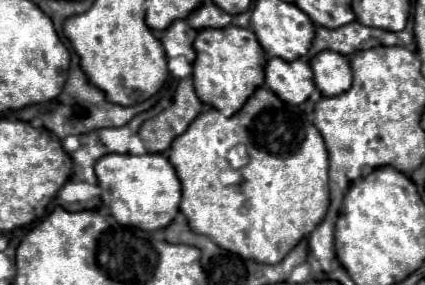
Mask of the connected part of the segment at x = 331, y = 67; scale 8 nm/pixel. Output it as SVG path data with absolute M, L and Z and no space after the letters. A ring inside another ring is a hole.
M322 51L310 59L314 71L314 83L322 95L332 97L348 91L352 85L352 69L344 55L336 51Z

